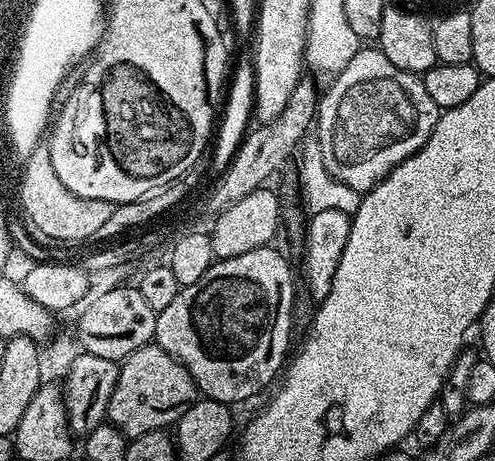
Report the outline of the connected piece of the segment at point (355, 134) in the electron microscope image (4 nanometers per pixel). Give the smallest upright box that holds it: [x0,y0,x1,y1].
[315,46,442,194]

